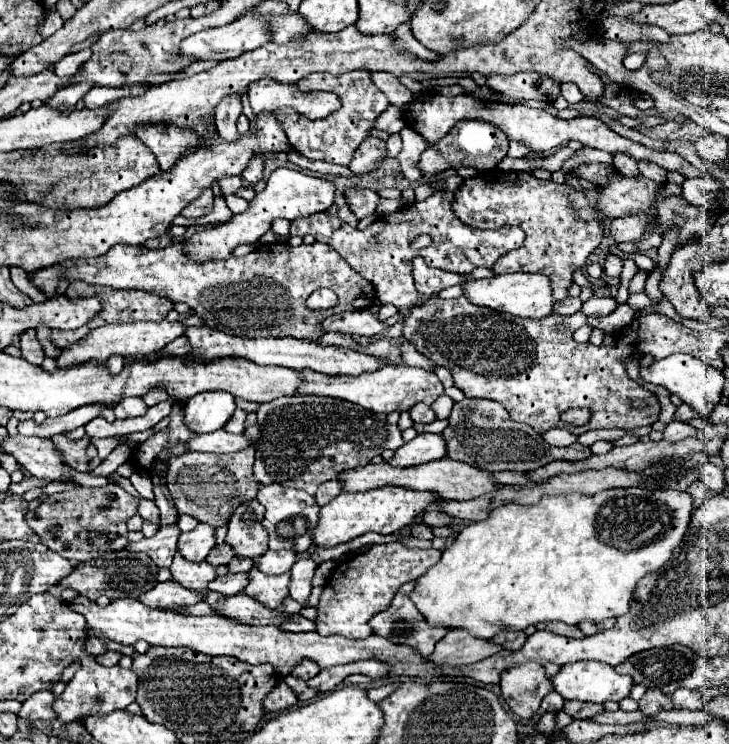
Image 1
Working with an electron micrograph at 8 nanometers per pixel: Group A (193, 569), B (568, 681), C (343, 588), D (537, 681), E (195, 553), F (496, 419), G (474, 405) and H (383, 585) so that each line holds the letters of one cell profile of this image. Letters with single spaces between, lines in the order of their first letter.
A
B
C H
D
E
F G

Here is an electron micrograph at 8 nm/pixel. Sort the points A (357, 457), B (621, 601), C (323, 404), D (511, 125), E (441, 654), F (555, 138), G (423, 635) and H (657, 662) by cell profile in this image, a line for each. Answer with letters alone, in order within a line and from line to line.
A C
B
D F
E
G
H

